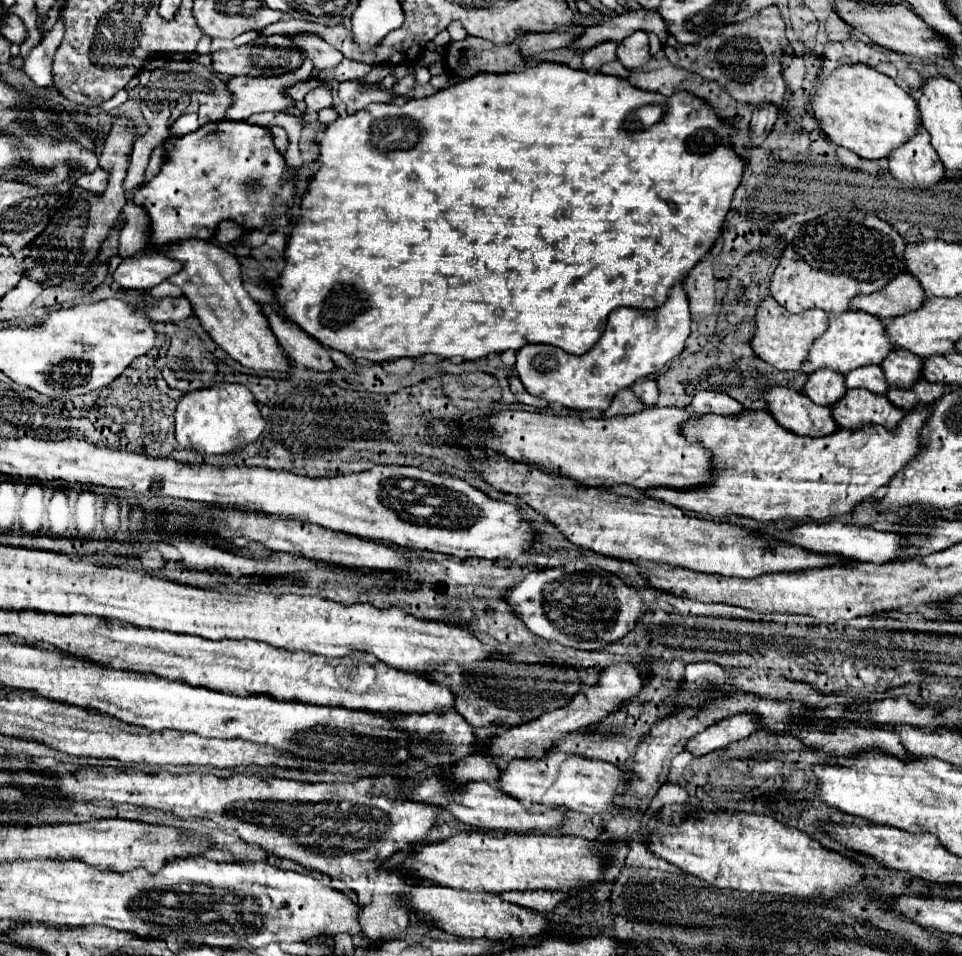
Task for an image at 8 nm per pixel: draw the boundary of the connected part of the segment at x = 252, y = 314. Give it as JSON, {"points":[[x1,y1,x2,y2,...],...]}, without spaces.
{"points":[[186,238,182,242,160,246,158,250,174,260,180,260,182,270,170,276,168,282,182,288,184,296,194,304,194,312,202,326,216,340,216,344,220,344,222,350,226,350,234,360,248,368,288,372,288,360,278,350,278,342,268,326,268,320,242,286,240,264,236,256,200,238]]}

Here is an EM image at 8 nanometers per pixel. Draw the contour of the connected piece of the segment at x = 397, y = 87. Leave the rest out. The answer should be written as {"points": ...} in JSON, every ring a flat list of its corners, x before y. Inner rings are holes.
{"points":[[408,74,408,76,404,76,402,80,398,80,396,84,394,84,394,92,396,94,400,94,400,96,406,96,412,88,414,88,414,84,416,84,416,78,414,78,414,74]]}

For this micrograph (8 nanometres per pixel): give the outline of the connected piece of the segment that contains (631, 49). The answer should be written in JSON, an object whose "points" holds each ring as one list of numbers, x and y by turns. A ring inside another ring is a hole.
{"points":[[642,30,632,32,628,38,624,38,618,44,618,60,626,68,640,68,650,60,650,44,648,44,648,34]]}

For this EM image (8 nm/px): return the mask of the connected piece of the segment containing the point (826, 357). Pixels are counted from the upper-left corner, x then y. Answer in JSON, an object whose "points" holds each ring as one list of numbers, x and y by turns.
{"points":[[848,310,844,314,830,314,830,326,812,344,810,356,804,362,802,372,812,374,818,368,830,368,830,370,848,374,850,370,884,362,892,348,894,346,892,346,888,334,886,334,886,326,878,316,864,314,862,310]]}

